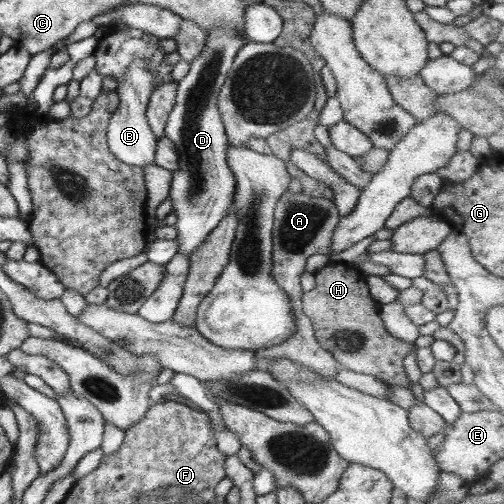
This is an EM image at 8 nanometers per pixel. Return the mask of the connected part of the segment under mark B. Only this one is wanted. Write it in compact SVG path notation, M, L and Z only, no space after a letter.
M135 58L127 68L126 74L118 81L116 91L119 103L106 130L107 145L118 160L130 166L144 168L154 164L157 138L147 124L147 106L155 86L155 74L143 58Z

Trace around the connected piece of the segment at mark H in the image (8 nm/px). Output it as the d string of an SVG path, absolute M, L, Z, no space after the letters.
M334 262L316 272L314 280L314 287L304 292L301 299L318 345L348 370L374 376L388 386L411 388L403 363L412 345L386 331L379 315L380 304L370 296L363 272L352 264Z

